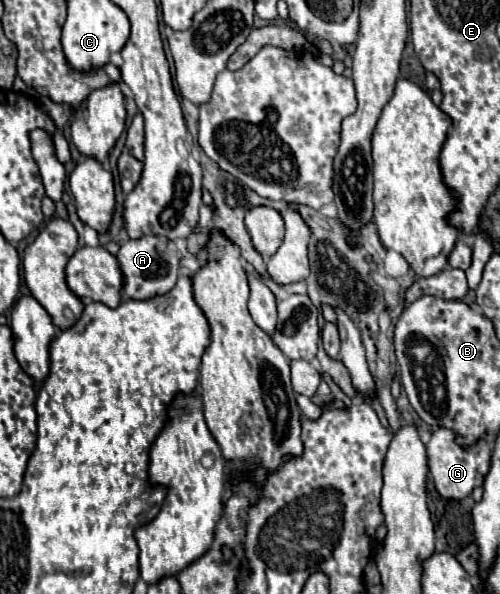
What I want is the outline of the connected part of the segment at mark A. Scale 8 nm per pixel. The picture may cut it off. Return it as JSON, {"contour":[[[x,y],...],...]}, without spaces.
{"contour":[[[142,236],[138,240],[128,240],[124,246],[120,246],[116,254],[122,272],[124,272],[124,296],[142,300],[142,298],[152,298],[158,294],[166,294],[172,290],[180,276],[180,250],[176,244],[168,238],[160,236]]]}

